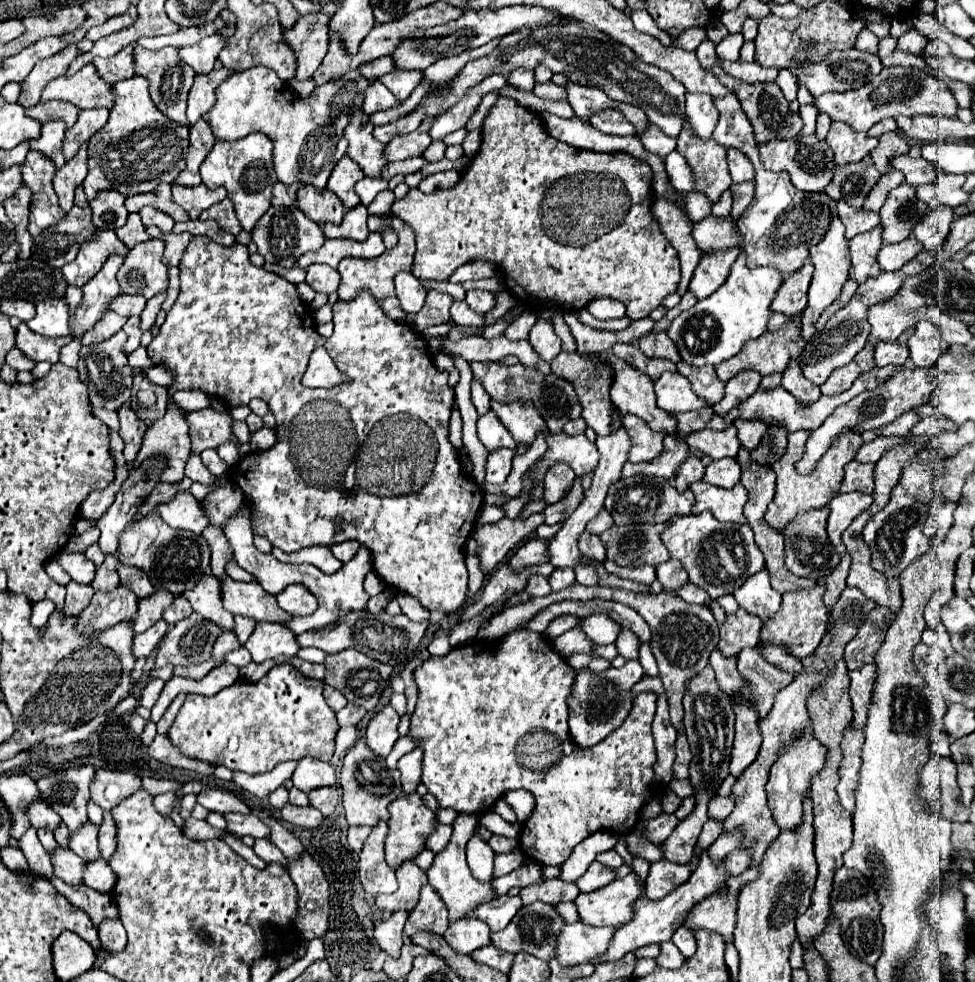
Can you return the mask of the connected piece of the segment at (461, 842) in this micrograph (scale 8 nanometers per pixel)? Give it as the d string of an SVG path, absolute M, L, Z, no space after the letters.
M457 815L455 823L453 823L453 837L451 837L449 845L441 853L435 855L435 861L427 871L429 883L435 887L435 891L445 901L445 905L449 909L449 919L453 919L453 921L471 915L477 905L493 899L491 885L475 881L475 877L471 875L471 871L467 867L467 861L465 861L465 843L469 841L469 837L477 829L477 825L479 825L479 819L475 815Z

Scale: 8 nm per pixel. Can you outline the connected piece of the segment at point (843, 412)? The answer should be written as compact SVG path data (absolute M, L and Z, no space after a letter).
M911 367L911 369L905 369L901 373L895 373L889 381L885 381L883 385L879 385L877 389L873 391L865 391L861 395L857 395L855 399L851 399L849 403L837 407L821 427L817 427L815 431L809 433L809 439L805 443L805 453L801 457L801 461L795 463L795 471L797 473L811 473L811 469L815 471L815 465L817 461L825 455L825 451L831 447L831 443L839 437L839 431L857 431L857 433L863 433L867 429L873 429L873 427L883 427L883 425L889 425L891 421L895 421L901 413L909 411L909 409L915 409L923 403L929 403L929 397L931 393L937 389L939 385L939 377L937 377L937 367Z

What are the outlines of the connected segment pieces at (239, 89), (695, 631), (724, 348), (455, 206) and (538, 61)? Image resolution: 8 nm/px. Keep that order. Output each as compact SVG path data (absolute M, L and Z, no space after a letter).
M251 67L243 73L233 73L227 81L223 81L217 89L217 103L215 107L203 115L205 121L211 123L217 139L239 139L253 131L265 133L273 139L273 163L279 181L291 185L291 183L307 183L315 187L325 187L327 179L333 171L333 167L339 163L339 159L347 153L347 139L343 137L343 129L349 125L349 117L353 109L361 109L363 105L363 93L367 91L367 85L371 85L369 79L361 77L359 69L351 69L347 75L343 75L337 81L325 83L315 89L313 95L301 99L295 97L291 89L284 89L285 84L267 67Z
M617 589L615 601L633 607L651 627L651 651L657 659L661 681L665 685L667 697L669 697L669 709L671 709L671 723L677 729L683 729L683 707L681 699L687 687L687 681L695 677L695 673L701 673L709 665L709 653L717 647L719 641L719 625L713 619L711 611L703 605L689 605L681 597L675 597L667 591L661 591L659 595L639 595L633 591Z
M745 253L737 257L727 281L707 299L697 301L689 311L681 313L669 327L669 337L675 341L679 355L689 365L717 365L741 351L745 341L757 339L767 331L771 301L783 285L783 273L771 267L749 269L745 265Z
M499 97L497 105L493 107L491 115L485 119L485 125L481 129L481 147L477 155L473 157L471 165L465 169L463 177L453 189L447 191L435 191L431 195L421 193L419 189L411 189L403 199L395 201L391 207L391 213L405 221L407 225L413 227L415 237L417 237L417 251L415 251L415 261L411 273L415 277L425 277L425 279L449 279L449 275L463 263L469 263L473 259L483 259L491 261L499 267L505 287L529 309L533 311L543 311L543 309L567 309L567 311L577 311L583 309L589 301L597 297L611 297L621 301L627 307L627 317L629 319L643 319L647 317L653 309L657 309L663 299L671 293L675 293L681 273L679 273L679 257L671 243L663 237L663 231L659 229L659 223L655 217L651 217L651 205L655 201L655 195L651 193L651 167L627 153L595 153L587 149L577 149L571 147L555 137L549 135L545 121L539 113L533 113L527 107L517 105L513 99Z
M563 19L555 25L545 25L543 29L519 29L519 33L509 33L499 41L497 49L489 57L481 57L477 61L467 63L465 69L455 77L449 89L445 89L441 95L427 93L421 105L413 113L393 123L387 123L383 127L375 127L373 135L381 143L389 143L397 135L415 131L423 117L441 113L447 107L455 105L455 101L459 101L459 97L463 97L467 89L473 89L485 77L493 73L511 73L519 67L537 69L537 65L545 65L553 73L565 73L571 83L597 87L615 101L641 107L649 117L649 121L655 123L669 137L677 137L681 131L681 125L685 119L685 87L679 81L675 81L671 73L655 65L645 65L643 61L639 61L639 57L635 57L635 53L629 47L607 37L605 33L591 29L589 25L583 25L583 23Z

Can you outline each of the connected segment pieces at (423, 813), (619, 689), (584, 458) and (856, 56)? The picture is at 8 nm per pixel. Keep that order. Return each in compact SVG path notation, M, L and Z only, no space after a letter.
M417 791L405 793L405 795L397 797L395 801L391 801L389 813L391 813L391 817L387 821L389 833L387 833L387 839L385 839L385 859L395 869L395 867L401 865L401 861L417 857L417 853L425 847L427 837L433 833L433 829L437 825L437 817L431 809L425 807L425 803L423 803L423 799Z
M631 659L621 669L607 669L603 673L591 673L589 669L577 671L569 705L569 733L577 747L591 747L613 733L631 711L631 685L643 677L639 661Z
M565 433L549 435L547 445L549 445L547 453L543 455L543 459L537 461L537 469L533 471L533 485L543 483L543 475L547 467L553 465L553 461L569 463L577 475L593 471L599 461L597 447L591 441L587 441L585 435L575 435L575 437L567 437Z
M849 49L849 51L833 51L825 57L825 61L821 63L807 63L807 65L799 65L795 69L789 67L789 71L807 85L807 89L811 91L813 97L819 97L827 91L851 91L851 89L859 89L863 85L867 85L873 77L877 77L881 73L883 65L879 61L879 57L871 55L871 53L863 53L857 49Z

